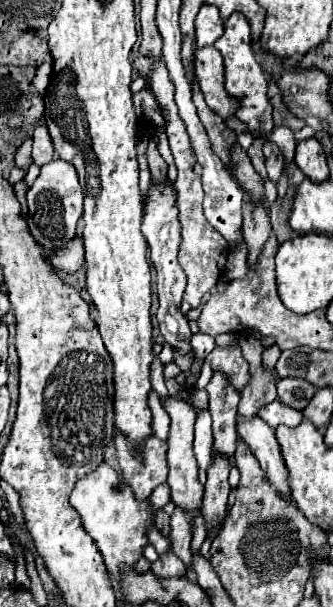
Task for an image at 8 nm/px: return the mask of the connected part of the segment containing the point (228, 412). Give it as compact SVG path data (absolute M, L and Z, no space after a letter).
M214 373L210 383L206 385L210 395L208 411L212 415L212 433L214 433L214 447L216 455L232 457L236 451L236 407L240 401L240 393L228 385L222 373Z

